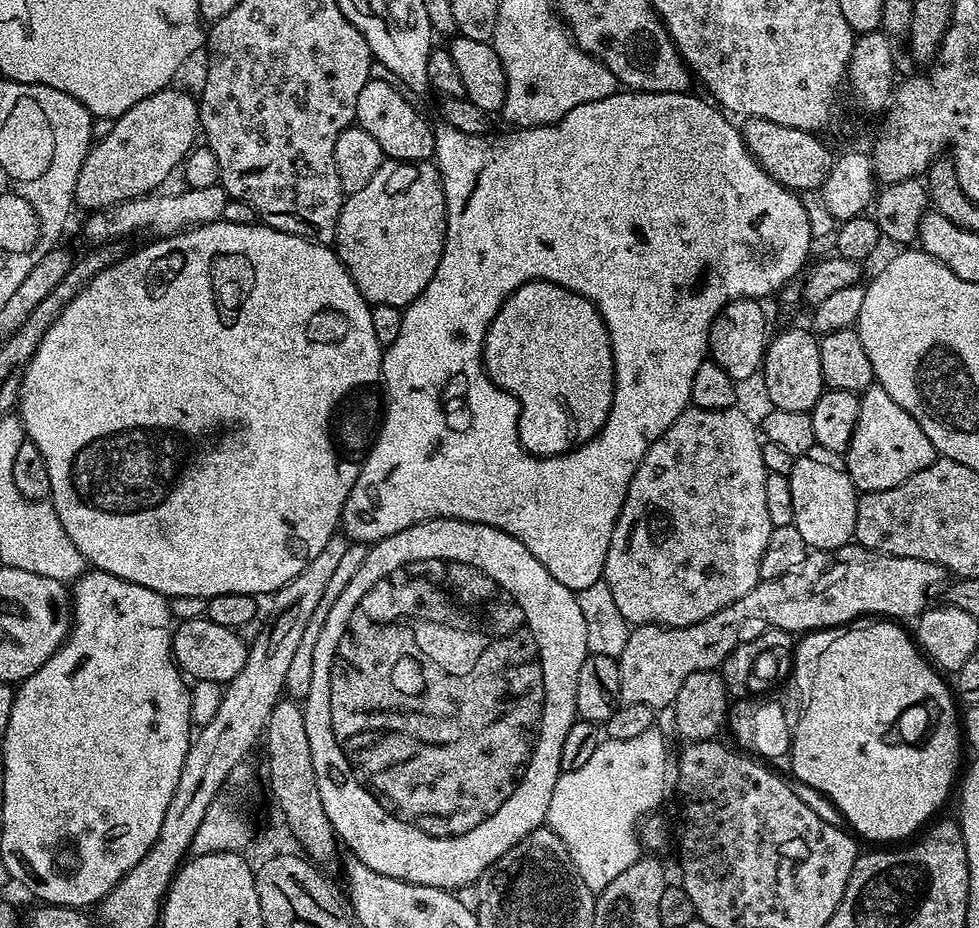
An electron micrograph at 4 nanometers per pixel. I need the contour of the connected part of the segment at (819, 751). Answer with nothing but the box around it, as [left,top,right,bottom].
[790,618,962,842]

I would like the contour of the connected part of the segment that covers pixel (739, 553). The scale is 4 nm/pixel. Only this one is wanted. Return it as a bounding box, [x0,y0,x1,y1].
[602,406,773,628]

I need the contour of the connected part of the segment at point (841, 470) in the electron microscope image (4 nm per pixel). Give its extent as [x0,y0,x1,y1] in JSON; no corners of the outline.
[788,447,857,552]

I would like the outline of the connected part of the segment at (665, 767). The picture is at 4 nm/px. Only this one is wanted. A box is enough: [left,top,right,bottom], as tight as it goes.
[546,726,670,894]

